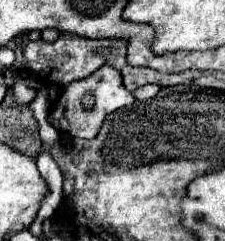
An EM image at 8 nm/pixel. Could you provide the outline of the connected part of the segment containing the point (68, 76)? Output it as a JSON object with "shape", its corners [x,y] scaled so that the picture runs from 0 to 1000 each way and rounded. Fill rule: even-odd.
{"shape":[[[271,141],[244,174],[200,174],[200,166],[164,166],[164,174],[129,174],[111,191],[111,241],[120,241],[120,282],[200,324],[209,340],[236,340],[236,349],[307,349],[342,324],[378,324],[396,315],[404,299],[422,299],[431,282],[449,282],[458,266],[484,266],[502,282],[520,282],[538,307],[547,307],[547,349],[573,365],[573,373],[600,373],[609,357],[636,357],[636,349],[716,349],[716,357],[742,357],[751,349],[751,307],[716,307],[698,290],[671,290],[671,282],[609,282],[609,274],[573,274],[573,257],[556,249],[556,224],[564,224],[564,183],[547,166],[493,166],[493,158],[431,158],[431,166],[404,166],[404,158],[369,158],[369,149],[342,149],[342,141]]]}

